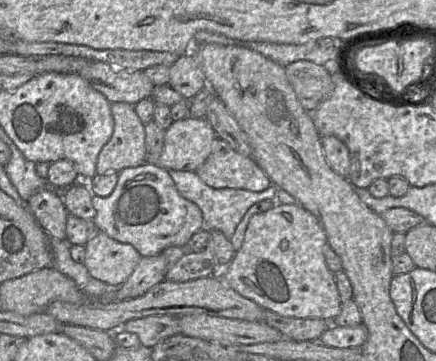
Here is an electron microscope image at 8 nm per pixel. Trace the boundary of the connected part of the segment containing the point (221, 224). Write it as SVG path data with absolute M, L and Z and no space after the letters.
M168 170L168 172L179 193L201 209L204 228L221 231L230 240L238 224L252 205L262 200L277 199L278 187L275 184L270 184L266 190L261 192L235 188L216 189L204 183L195 171Z

